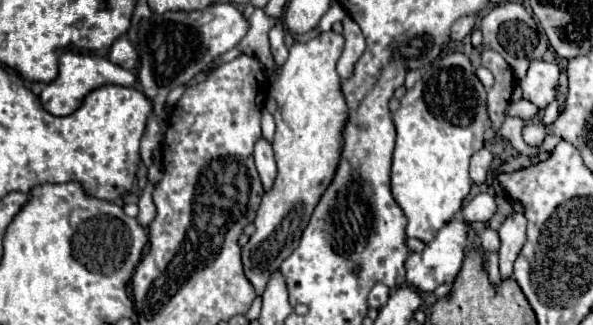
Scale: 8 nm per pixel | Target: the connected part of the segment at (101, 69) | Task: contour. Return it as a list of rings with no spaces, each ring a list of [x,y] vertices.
[[[64,53],[60,57],[60,73],[56,77],[56,81],[48,83],[42,93],[40,93],[40,101],[44,105],[46,111],[50,111],[56,117],[66,117],[70,113],[74,113],[84,97],[102,87],[102,85],[122,85],[122,87],[132,87],[136,83],[136,75],[128,69],[122,69],[120,65],[114,65],[110,59],[106,57],[98,57],[98,55],[82,55],[82,53]]]

